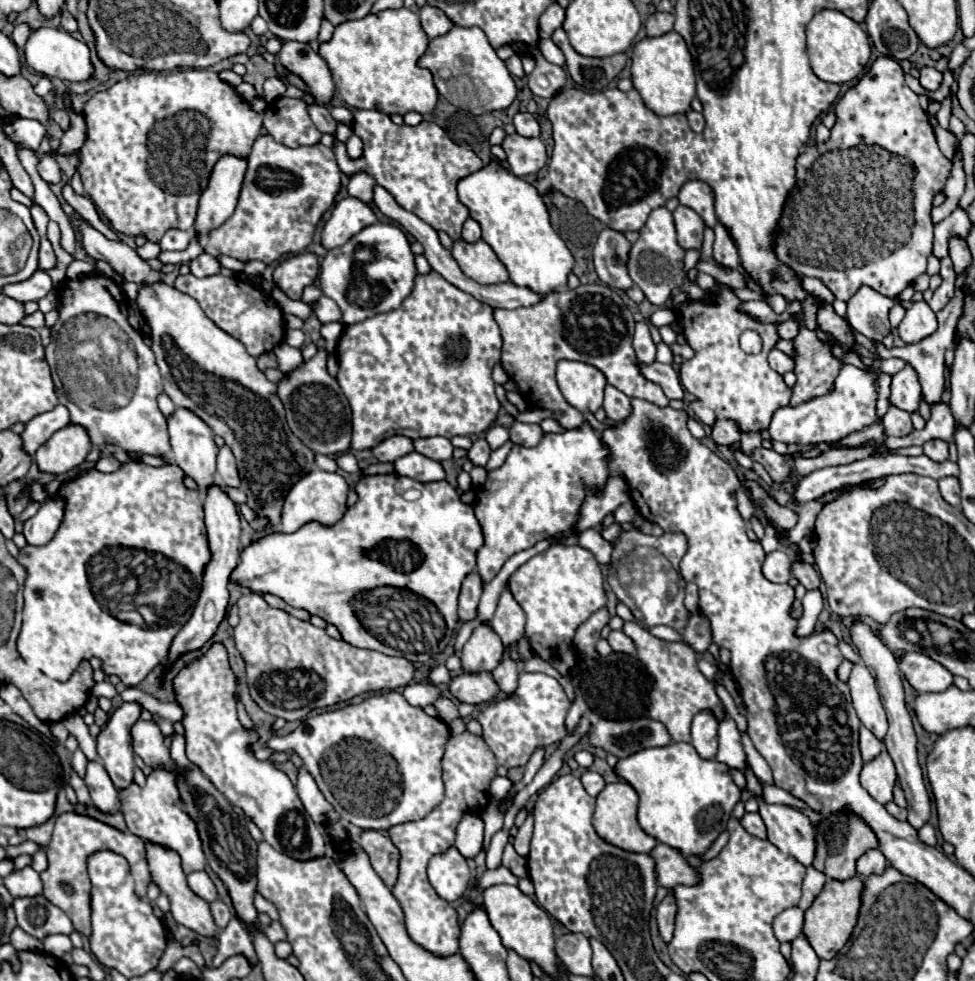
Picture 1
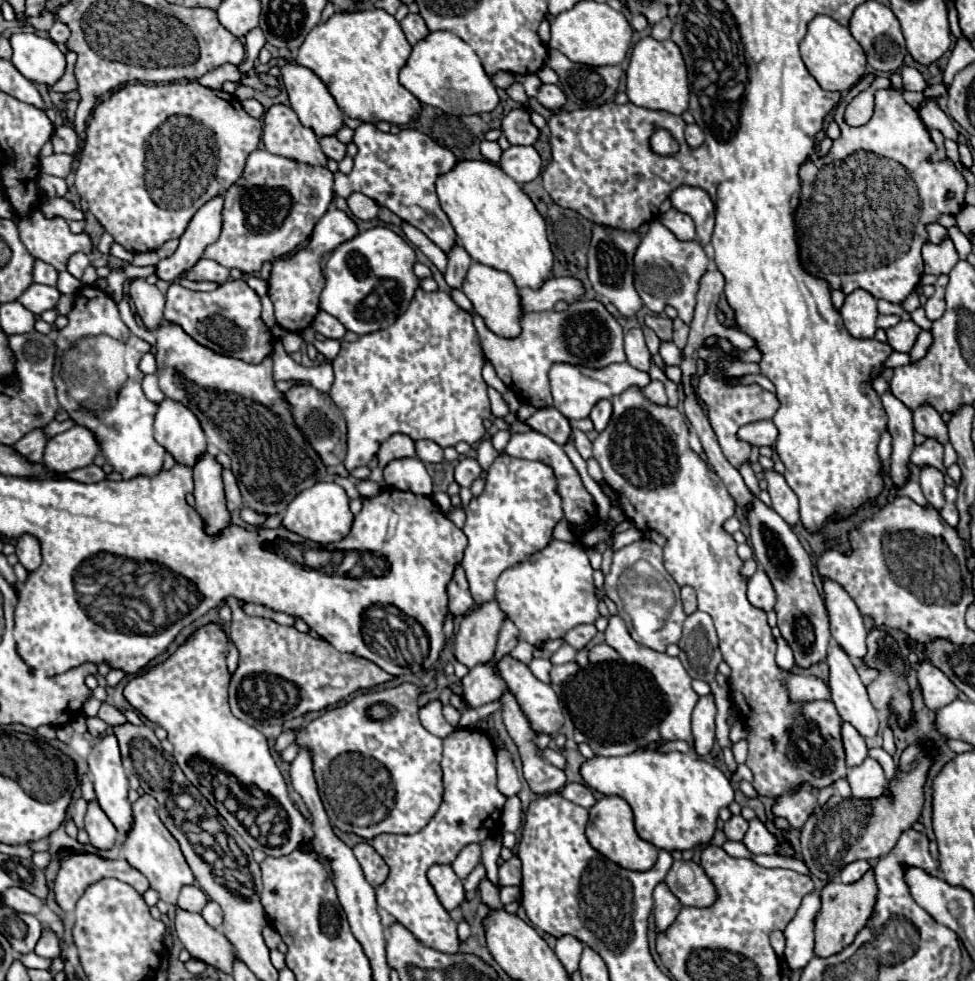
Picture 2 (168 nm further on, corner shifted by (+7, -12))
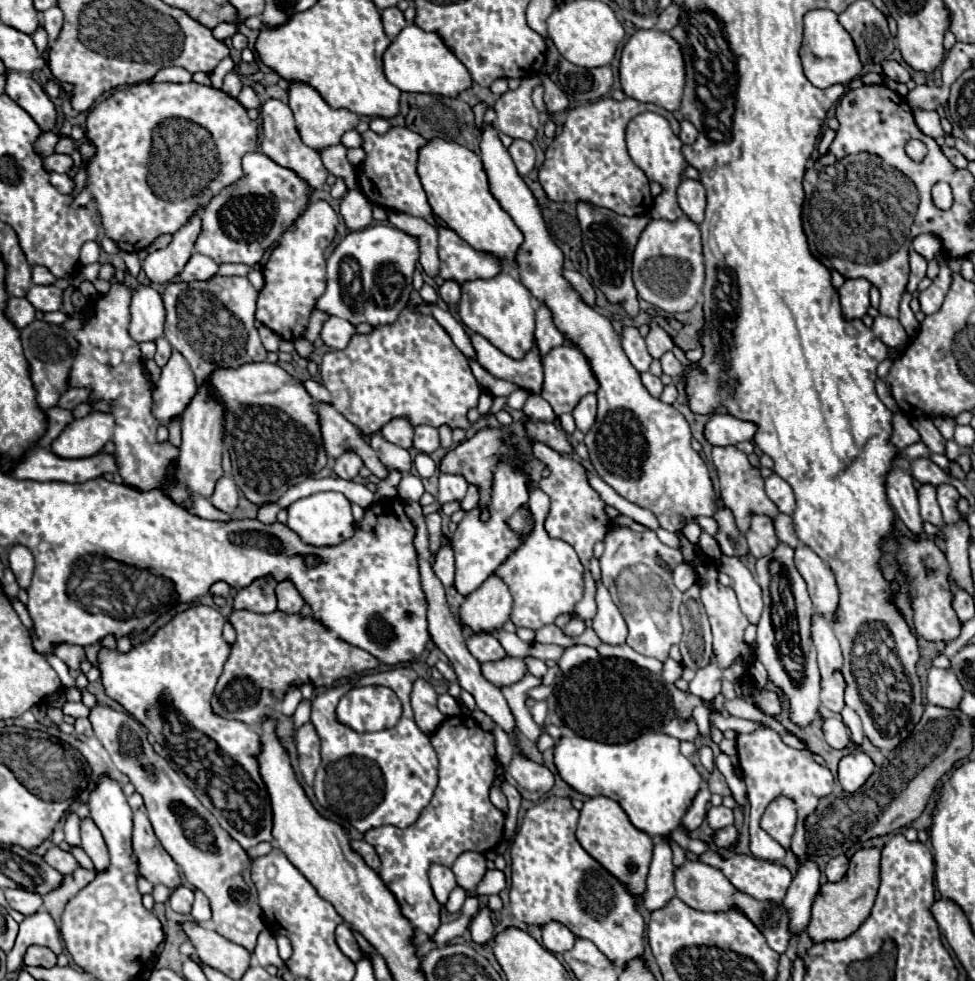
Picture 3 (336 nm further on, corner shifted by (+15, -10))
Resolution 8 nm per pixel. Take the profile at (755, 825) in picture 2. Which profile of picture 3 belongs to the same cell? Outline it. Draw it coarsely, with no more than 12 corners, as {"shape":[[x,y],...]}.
{"shape":[[735,825],[715,831],[717,847],[731,847],[739,839]]}

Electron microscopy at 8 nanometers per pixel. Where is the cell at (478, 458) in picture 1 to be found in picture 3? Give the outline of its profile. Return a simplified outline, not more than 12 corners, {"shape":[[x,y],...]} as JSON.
{"shape":[[453,473],[439,475],[441,503],[461,501],[467,493],[467,481]]}

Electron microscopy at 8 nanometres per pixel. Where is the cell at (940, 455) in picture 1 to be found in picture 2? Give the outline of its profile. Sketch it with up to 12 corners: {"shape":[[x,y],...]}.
{"shape":[[921,469],[919,483],[929,505],[943,507],[943,473]]}

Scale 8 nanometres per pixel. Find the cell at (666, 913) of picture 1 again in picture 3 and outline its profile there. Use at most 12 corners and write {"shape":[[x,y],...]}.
{"shape":[[657,843],[643,893],[647,911],[673,897],[673,863],[667,843]]}

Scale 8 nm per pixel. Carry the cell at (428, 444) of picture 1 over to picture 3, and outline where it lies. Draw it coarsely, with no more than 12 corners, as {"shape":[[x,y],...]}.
{"shape":[[429,425],[415,427],[413,447],[419,453],[439,449],[439,435]]}

